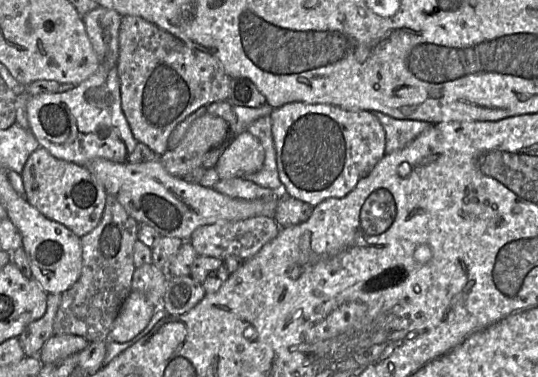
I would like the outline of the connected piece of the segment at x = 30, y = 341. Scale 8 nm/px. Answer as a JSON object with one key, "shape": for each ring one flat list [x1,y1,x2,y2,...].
{"shape":[[48,294,45,314,41,318,28,324,18,337,27,357,38,356,47,340,54,335,54,319,60,302,61,294]]}

